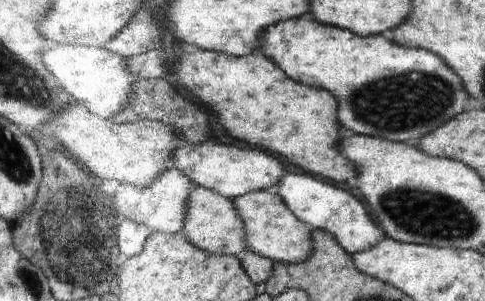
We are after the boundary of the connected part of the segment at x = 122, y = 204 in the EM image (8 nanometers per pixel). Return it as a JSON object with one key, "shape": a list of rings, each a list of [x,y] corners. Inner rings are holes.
{"shape":[[[171,168],[166,170],[158,181],[149,188],[125,188],[127,184],[121,184],[113,192],[115,212],[120,218],[125,218],[148,226],[151,231],[159,231],[167,234],[181,233],[185,230],[186,218],[189,214],[190,196],[199,187],[181,169]]]}

